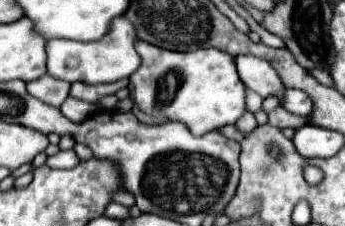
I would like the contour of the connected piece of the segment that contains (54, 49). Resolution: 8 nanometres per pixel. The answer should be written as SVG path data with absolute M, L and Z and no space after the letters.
M120 16L112 22L112 32L96 42L76 42L76 40L50 40L46 46L48 52L48 74L66 82L86 82L86 84L110 84L122 78L130 78L138 66L140 56L134 48L138 40L136 26Z

